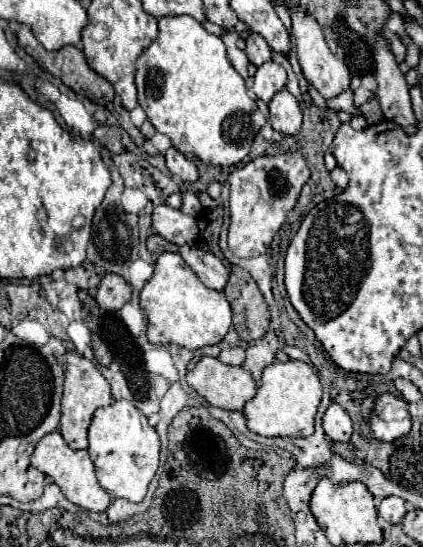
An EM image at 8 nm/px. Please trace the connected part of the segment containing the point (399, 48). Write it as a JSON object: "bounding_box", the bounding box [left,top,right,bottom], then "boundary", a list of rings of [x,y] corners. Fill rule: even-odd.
{"bounding_box":[391,36,407,62],"boundary":[[[391,36],[391,50],[395,55],[397,62],[403,62],[405,60],[405,54],[407,54],[407,46],[403,44],[403,40],[399,36]]]}

